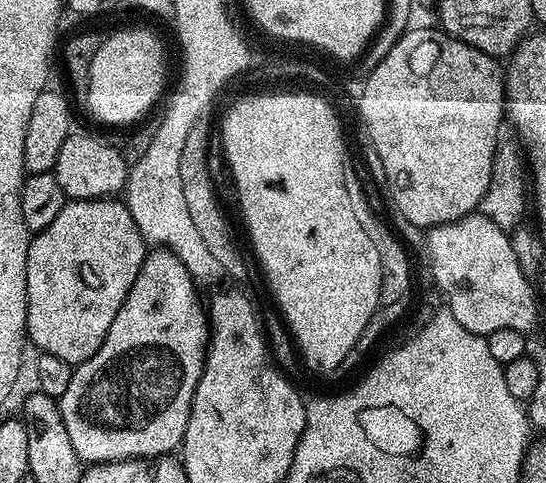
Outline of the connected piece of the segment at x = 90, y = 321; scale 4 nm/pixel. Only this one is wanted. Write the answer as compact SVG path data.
M114 197L68 200L61 208L61 212L57 212L53 224L49 224L49 228L38 231L29 244L27 253L27 336L30 345L35 345L36 351L65 360L73 368L89 360L89 356L93 356L101 348L109 332L109 324L113 324L117 312L121 312L121 304L125 304L125 296L129 296L129 288L133 288L133 280L137 280L137 272L141 272L141 264L148 253L148 247L144 243L137 224L133 224L133 216L129 216L126 201L116 200Z

